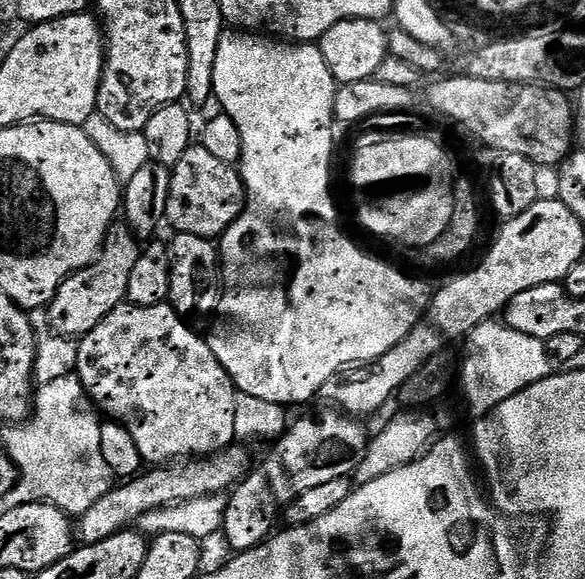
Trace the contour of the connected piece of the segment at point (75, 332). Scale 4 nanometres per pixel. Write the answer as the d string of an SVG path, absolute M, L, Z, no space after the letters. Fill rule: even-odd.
M111 239L104 254L96 258L96 262L89 264L83 272L77 272L75 276L70 277L58 291L56 298L52 298L48 306L48 324L55 333L67 338L81 338L96 326L100 326L105 316L118 304L123 303L124 297L130 291L130 275L136 248L128 239L118 239Z

